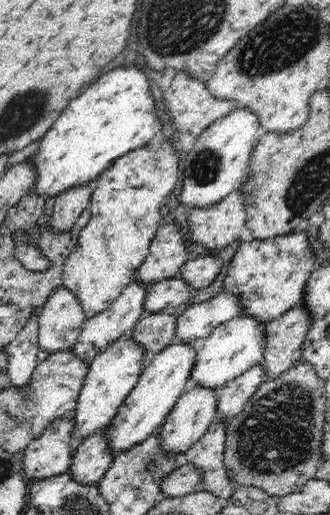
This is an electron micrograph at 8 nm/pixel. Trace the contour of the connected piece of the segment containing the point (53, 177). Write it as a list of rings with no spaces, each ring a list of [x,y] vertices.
[[[134,64],[108,68],[74,97],[67,110],[42,137],[40,153],[31,156],[39,172],[32,194],[48,198],[76,184],[86,186],[116,158],[148,145],[164,126],[152,93],[150,77]]]

